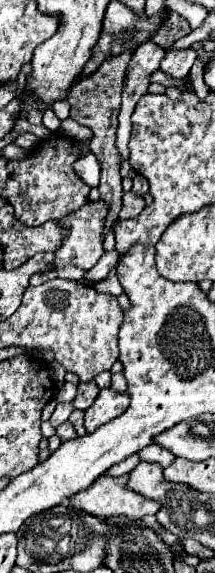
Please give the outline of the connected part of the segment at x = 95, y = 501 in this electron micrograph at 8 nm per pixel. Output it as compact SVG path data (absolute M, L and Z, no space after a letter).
M128 474L120 478L100 476L90 488L72 496L70 506L100 518L126 516L132 520L140 520L146 514L156 514L160 510L158 502L128 490L126 482L128 482Z

